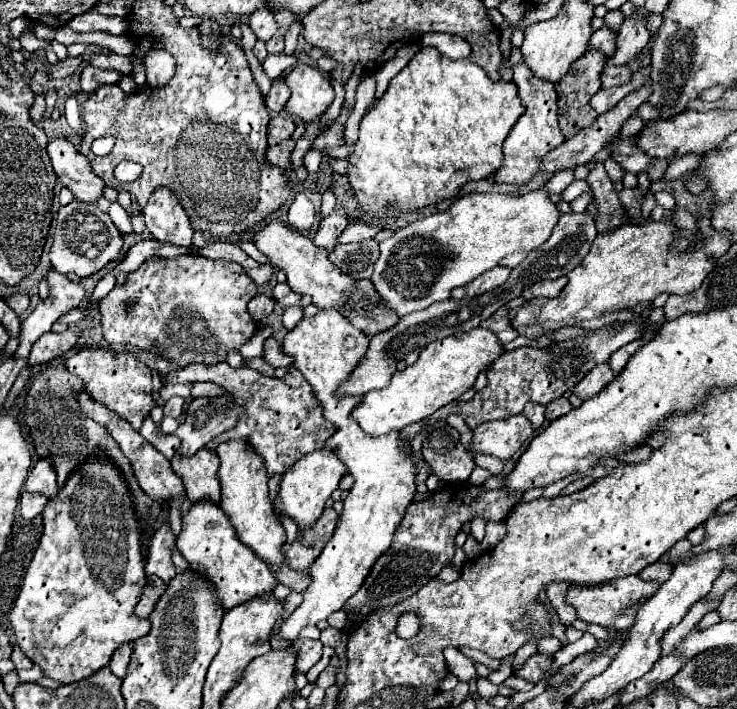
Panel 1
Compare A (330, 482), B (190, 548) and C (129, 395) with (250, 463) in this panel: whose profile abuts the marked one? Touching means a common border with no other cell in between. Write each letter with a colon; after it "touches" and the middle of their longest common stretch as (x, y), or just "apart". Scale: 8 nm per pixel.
A: touches (275, 513)
B: touches (247, 544)
C: apart

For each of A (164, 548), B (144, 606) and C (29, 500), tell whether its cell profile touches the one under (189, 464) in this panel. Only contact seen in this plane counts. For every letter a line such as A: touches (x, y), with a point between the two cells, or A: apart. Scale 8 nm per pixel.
A: apart
B: apart
C: apart

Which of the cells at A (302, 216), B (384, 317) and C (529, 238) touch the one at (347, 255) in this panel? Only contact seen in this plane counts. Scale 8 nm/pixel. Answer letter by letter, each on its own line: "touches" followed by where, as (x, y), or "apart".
A: apart
B: touches (344, 272)
C: touches (376, 259)

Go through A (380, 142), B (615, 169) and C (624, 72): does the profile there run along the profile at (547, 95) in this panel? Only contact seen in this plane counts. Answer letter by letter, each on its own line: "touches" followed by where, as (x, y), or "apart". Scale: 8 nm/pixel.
A: touches (511, 127)
B: apart
C: apart

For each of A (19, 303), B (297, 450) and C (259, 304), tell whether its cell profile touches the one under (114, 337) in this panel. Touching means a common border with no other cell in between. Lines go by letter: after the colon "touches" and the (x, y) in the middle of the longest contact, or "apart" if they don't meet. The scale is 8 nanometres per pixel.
A: apart
B: touches (201, 363)
C: touches (247, 309)

